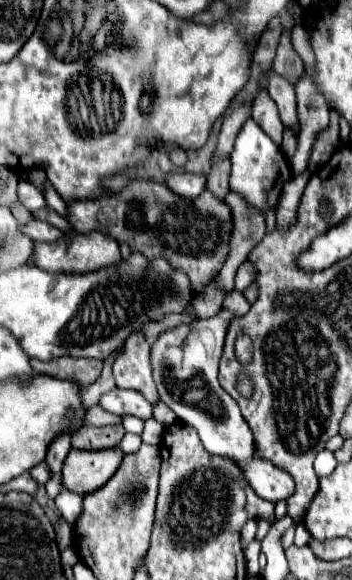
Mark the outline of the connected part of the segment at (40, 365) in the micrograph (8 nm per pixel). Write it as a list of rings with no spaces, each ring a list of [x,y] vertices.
[[[58,357],[52,361],[32,359],[30,363],[36,373],[58,375],[60,379],[72,379],[80,383],[82,387],[92,385],[100,377],[100,371],[102,371],[100,359],[84,359],[84,357]]]

